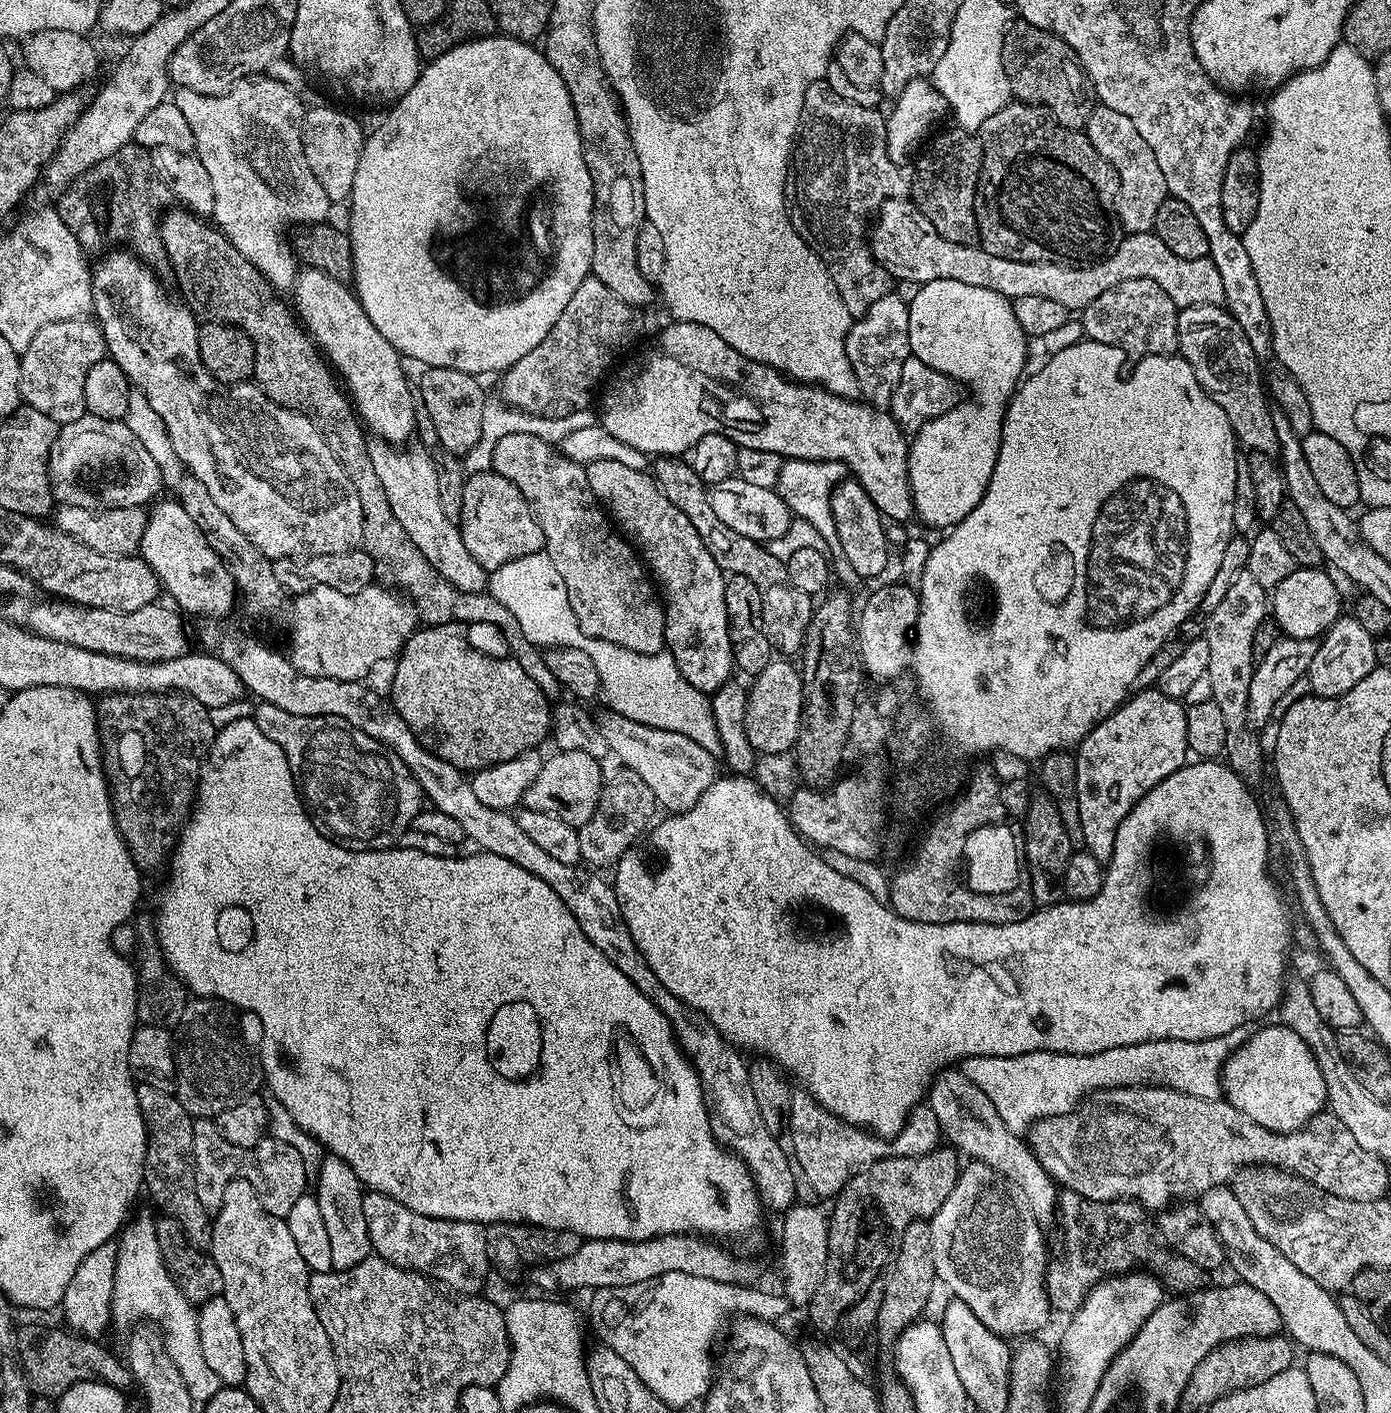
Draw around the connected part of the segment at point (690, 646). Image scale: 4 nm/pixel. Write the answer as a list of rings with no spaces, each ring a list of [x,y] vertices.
[[[603,459],[586,465],[586,482],[596,499],[606,502],[619,531],[628,538],[636,536],[635,547],[662,593],[664,642],[682,678],[702,693],[718,691],[722,684],[733,679],[734,661],[726,614],[726,574],[710,558],[706,542],[698,538],[698,530],[690,526],[690,518],[662,494],[655,475],[630,469],[623,462]]]

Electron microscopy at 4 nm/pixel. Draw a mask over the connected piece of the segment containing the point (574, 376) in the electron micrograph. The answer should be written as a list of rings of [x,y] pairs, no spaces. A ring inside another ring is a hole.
[[[588,275],[546,338],[503,373],[501,399],[544,420],[584,412],[612,362],[635,342],[642,328],[636,316],[634,308],[602,286],[596,276]]]

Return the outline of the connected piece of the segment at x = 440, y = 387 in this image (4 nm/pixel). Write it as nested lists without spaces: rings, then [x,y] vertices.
[[[425,367],[421,372],[418,396],[432,420],[434,432],[442,444],[441,449],[457,456],[467,455],[481,438],[482,410],[486,399],[479,383],[481,381],[473,374],[448,367]]]

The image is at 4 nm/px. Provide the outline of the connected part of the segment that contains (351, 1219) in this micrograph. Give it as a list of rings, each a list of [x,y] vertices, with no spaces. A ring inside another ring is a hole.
[[[328,1154],[321,1159],[320,1176],[314,1181],[314,1195],[318,1210],[322,1210],[322,1222],[326,1225],[326,1235],[330,1237],[330,1262],[339,1270],[358,1266],[368,1256],[373,1255],[370,1230],[366,1230],[366,1214],[362,1211],[365,1189],[354,1170],[342,1158]]]

